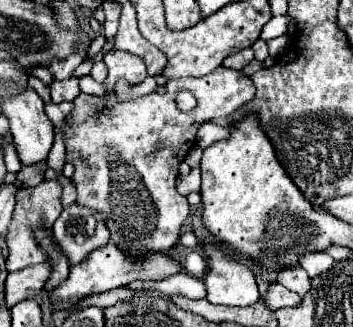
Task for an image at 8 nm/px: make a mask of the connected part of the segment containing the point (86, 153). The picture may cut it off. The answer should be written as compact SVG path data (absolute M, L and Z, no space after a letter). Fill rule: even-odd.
M106 52L104 54L104 64L108 66L108 78L106 78L106 88L108 88L108 98L96 98L88 94L80 94L74 100L74 124L64 124L64 134L66 134L66 160L74 164L76 172L72 176L72 182L76 186L78 198L76 204L92 208L104 216L104 222L108 224L110 230L110 240L130 254L132 258L142 258L150 252L154 254L168 254L170 248L176 244L180 226L188 216L188 202L186 196L176 192L176 178L178 178L178 166L188 154L192 146L196 146L196 132L202 126L202 122L212 120L214 116L226 116L238 110L242 104L252 100L256 88L250 82L250 78L242 76L242 72L232 70L232 68L216 68L214 72L202 76L202 78L180 78L180 80L170 80L166 94L148 94L142 98L132 98L120 102L114 86L118 80L126 80L130 84L140 83L146 76L147 70L144 62L138 56L126 54L126 52ZM186 88L190 90L198 106L192 112L180 112L174 102L176 90Z

